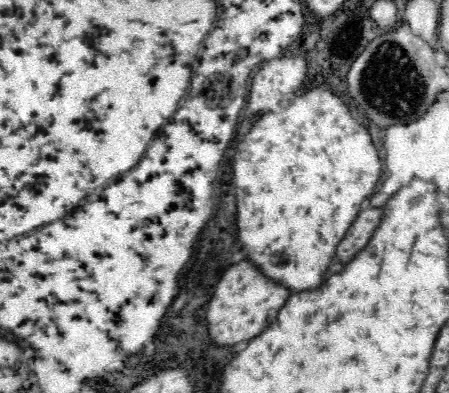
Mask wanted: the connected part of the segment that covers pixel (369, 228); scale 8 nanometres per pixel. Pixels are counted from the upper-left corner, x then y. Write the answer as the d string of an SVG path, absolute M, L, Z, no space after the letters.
M370 208L370 210L364 210L356 220L354 224L350 226L348 234L344 236L344 240L340 242L340 246L336 248L336 258L342 262L342 264L348 264L366 244L368 240L372 238L374 230L378 228L382 220L382 210L376 210L376 208Z

